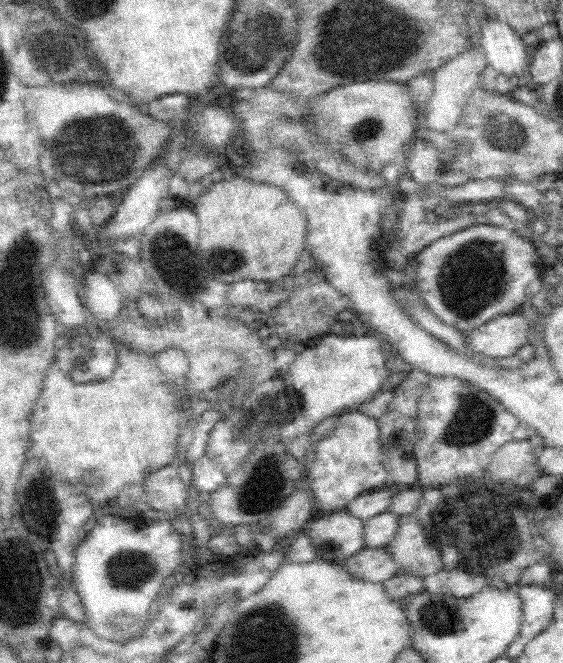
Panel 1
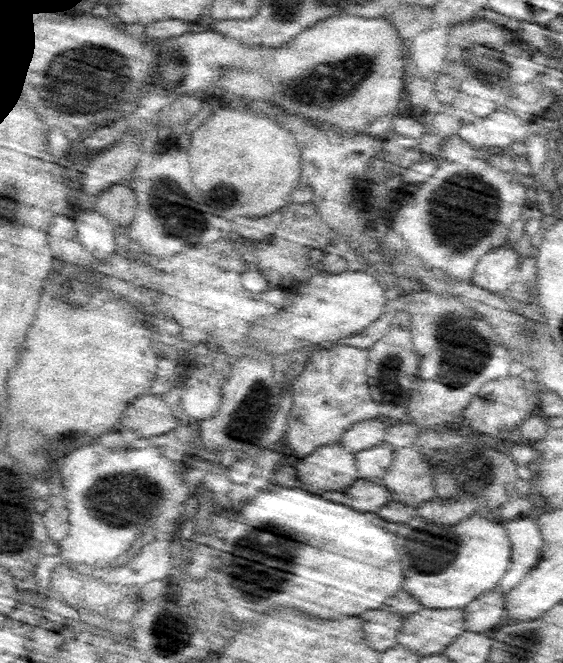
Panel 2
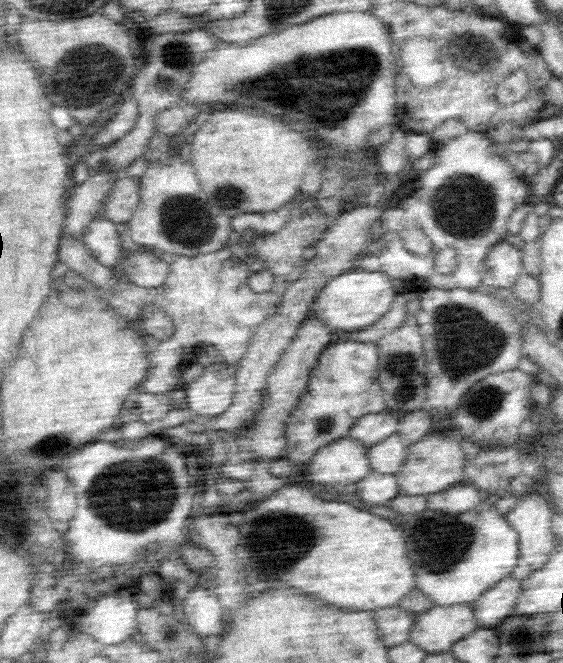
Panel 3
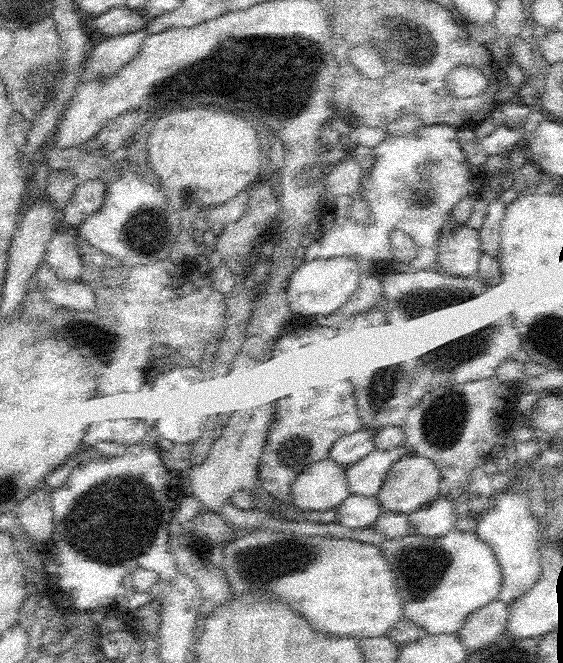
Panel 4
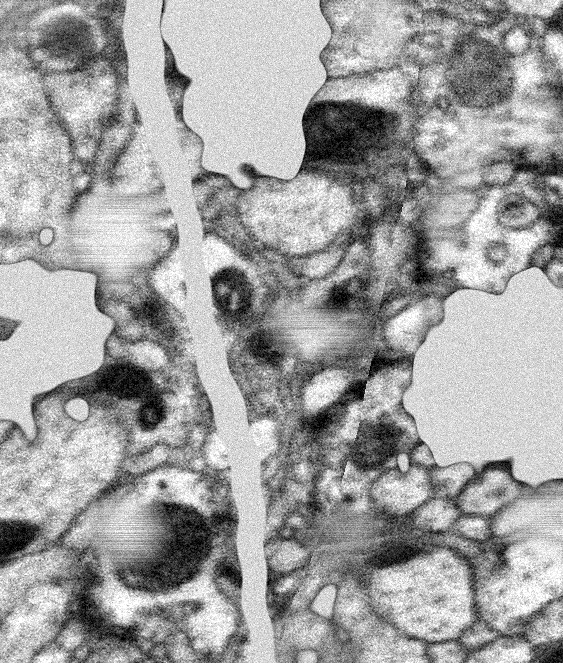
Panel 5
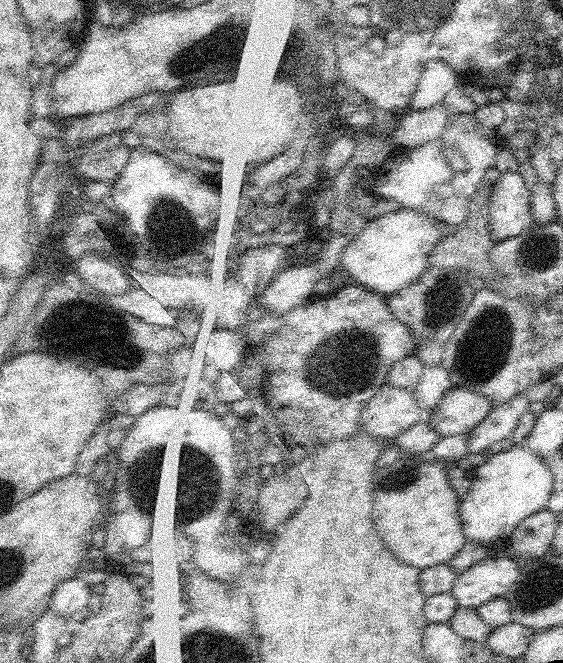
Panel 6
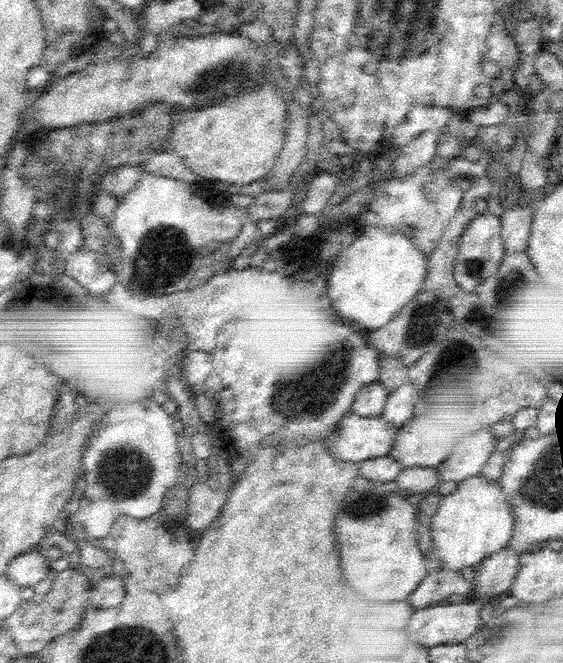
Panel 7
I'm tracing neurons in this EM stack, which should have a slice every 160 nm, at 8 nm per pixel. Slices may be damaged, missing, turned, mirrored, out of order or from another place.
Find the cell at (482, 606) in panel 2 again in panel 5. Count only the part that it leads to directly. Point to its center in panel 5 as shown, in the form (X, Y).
(552, 624)

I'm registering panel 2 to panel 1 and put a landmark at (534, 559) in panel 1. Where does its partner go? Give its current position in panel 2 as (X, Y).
(516, 500)

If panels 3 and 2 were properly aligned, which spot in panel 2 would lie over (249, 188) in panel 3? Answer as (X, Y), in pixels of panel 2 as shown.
(249, 188)

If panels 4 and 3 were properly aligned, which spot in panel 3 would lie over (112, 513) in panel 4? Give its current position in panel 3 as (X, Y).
(143, 481)

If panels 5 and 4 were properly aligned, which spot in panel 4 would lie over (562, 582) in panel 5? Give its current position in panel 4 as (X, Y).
(501, 576)

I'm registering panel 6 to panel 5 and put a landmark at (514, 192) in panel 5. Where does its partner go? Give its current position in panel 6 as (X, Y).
(466, 118)

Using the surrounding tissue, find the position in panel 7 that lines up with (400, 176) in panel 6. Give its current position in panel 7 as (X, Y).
(376, 211)

